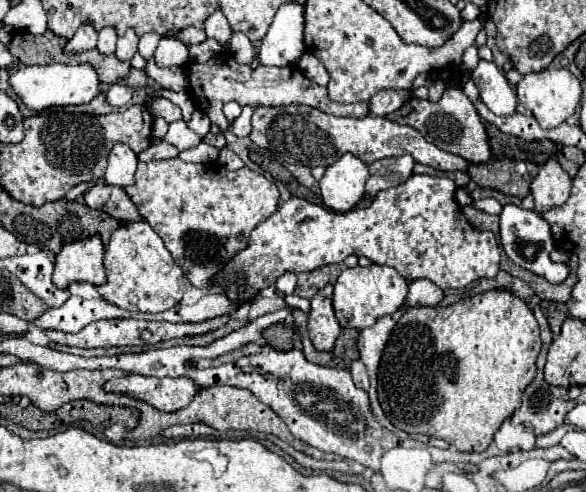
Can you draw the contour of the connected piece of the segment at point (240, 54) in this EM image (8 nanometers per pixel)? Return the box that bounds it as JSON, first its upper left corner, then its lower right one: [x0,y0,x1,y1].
[231,31,253,63]

